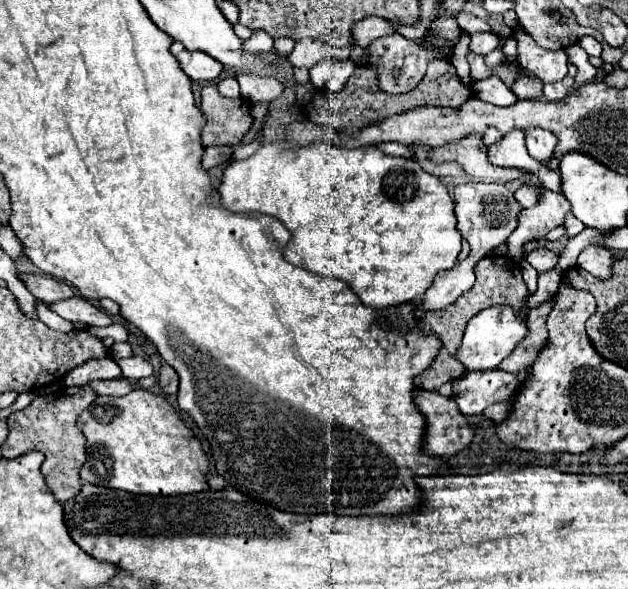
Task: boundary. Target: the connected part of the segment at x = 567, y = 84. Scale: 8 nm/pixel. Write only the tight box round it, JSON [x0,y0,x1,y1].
[543,64,577,100]

